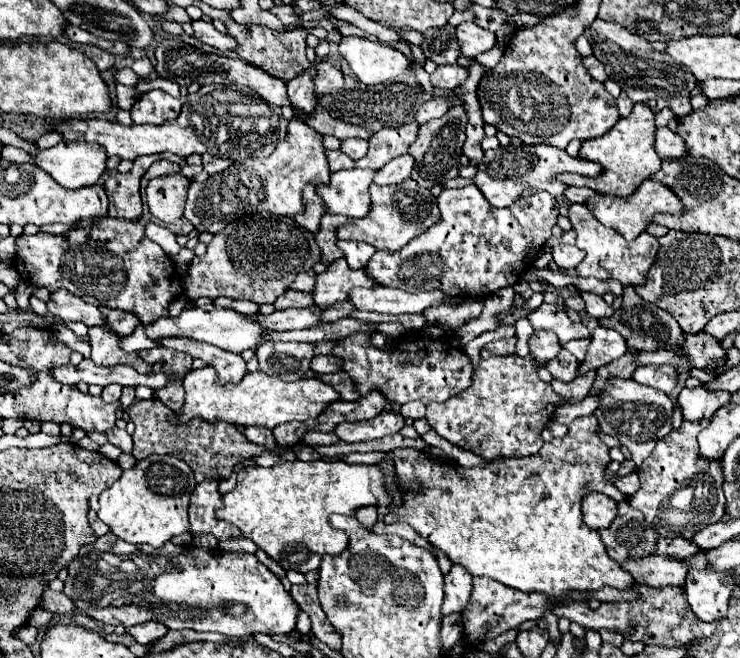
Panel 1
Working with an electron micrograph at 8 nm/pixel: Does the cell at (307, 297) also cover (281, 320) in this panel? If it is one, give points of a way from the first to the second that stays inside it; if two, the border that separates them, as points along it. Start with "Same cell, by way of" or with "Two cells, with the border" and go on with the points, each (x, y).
Two cells, with the border (276, 310), (286, 310), (289, 308), (301, 309), (308, 308), (309, 306), (314, 305)

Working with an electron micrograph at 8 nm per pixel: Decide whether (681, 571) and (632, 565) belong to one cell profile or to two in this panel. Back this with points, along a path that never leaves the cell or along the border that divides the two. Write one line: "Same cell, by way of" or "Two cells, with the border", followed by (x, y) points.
Same cell, by way of (644, 568)

